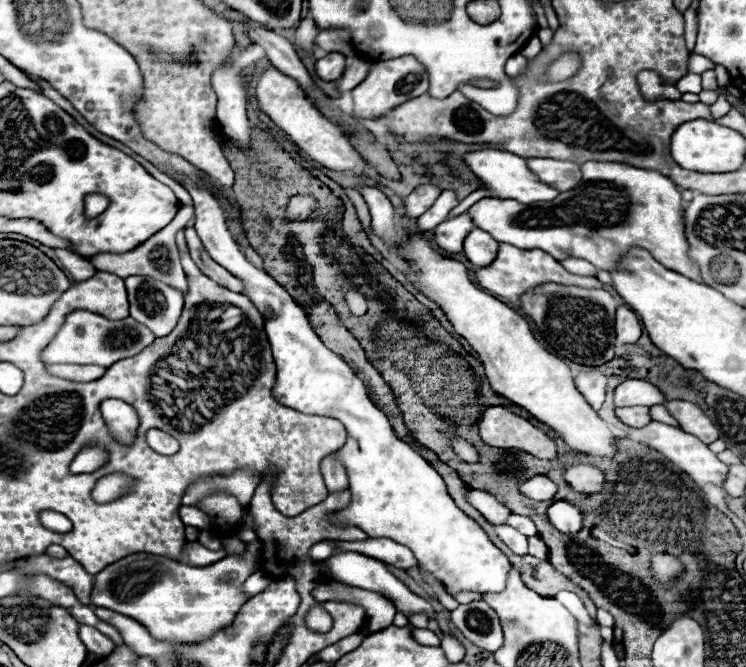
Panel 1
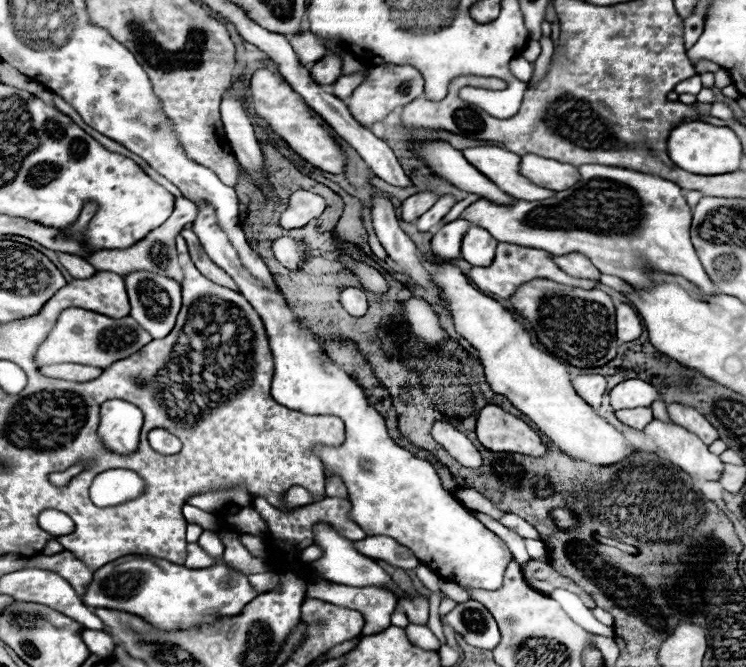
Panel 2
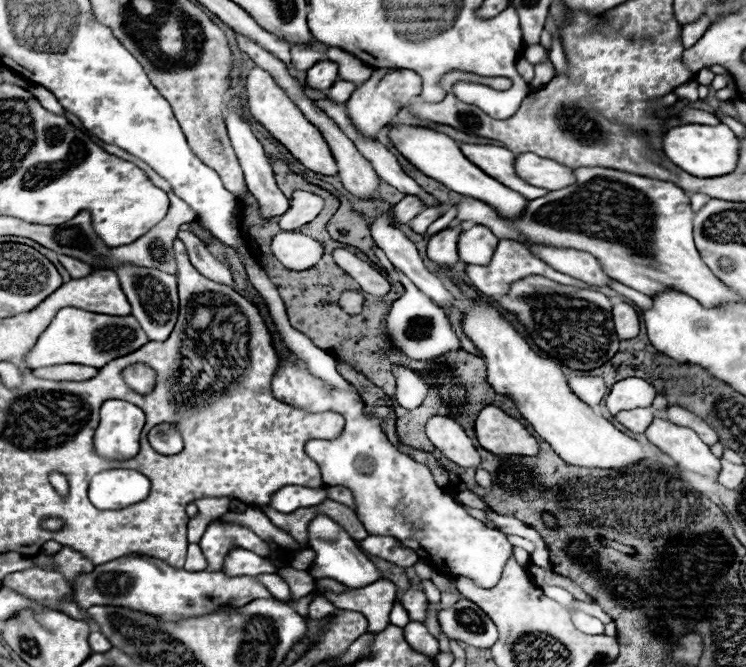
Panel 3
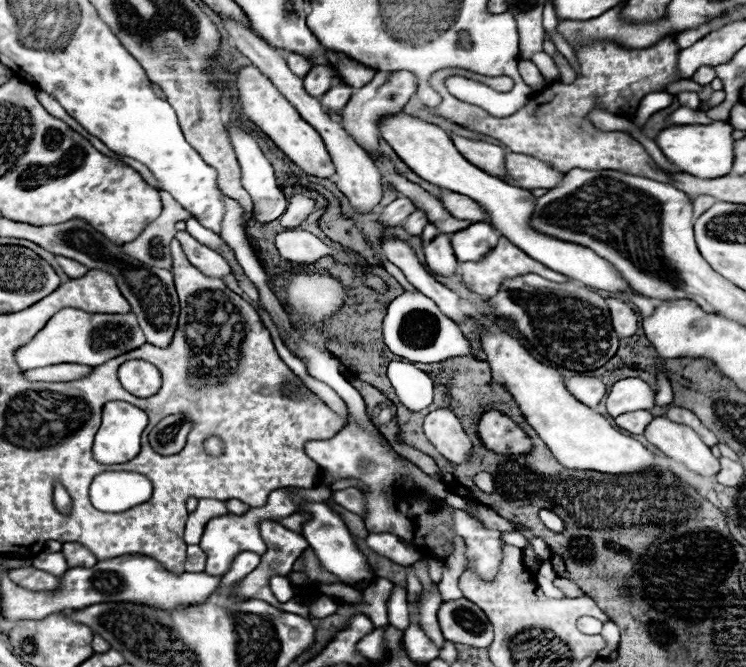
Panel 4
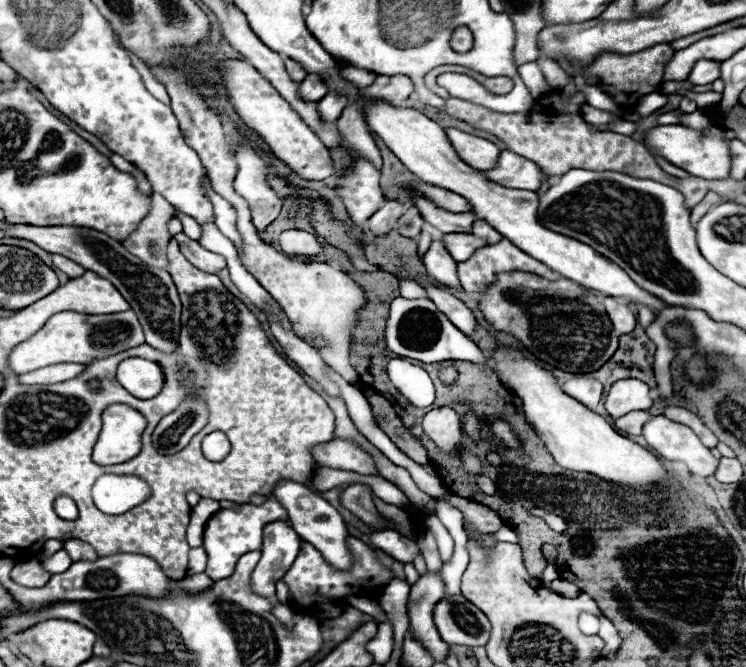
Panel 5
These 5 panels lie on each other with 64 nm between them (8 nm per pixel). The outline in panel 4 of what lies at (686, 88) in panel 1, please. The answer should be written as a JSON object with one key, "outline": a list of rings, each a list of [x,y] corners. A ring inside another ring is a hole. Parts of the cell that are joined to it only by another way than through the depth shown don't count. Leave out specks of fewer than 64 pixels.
{"outline":[[[682,90],[682,92],[678,92],[676,96],[678,96],[678,100],[680,100],[680,104],[682,104],[682,106],[698,108],[698,104],[700,104],[698,94],[696,94],[696,92],[692,92],[692,90]]]}

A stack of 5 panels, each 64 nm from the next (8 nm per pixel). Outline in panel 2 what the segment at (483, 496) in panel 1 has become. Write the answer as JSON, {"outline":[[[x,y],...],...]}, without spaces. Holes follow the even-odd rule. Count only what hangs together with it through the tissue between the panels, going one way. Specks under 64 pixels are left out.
{"outline":[[[460,490],[458,492],[458,500],[466,508],[476,512],[482,512],[482,514],[488,514],[494,520],[498,520],[498,518],[504,516],[504,510],[498,510],[496,504],[492,504],[484,494],[480,494],[476,490]]]}

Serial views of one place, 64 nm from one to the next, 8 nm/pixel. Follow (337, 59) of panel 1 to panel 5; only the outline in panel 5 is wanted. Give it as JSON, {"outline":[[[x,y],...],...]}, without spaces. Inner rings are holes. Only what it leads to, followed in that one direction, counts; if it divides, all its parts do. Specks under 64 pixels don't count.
{"outline":[[[308,74],[304,80],[302,80],[302,84],[300,84],[300,96],[304,98],[304,100],[314,100],[314,102],[318,102],[322,96],[326,96],[328,94],[328,86],[326,86],[326,82],[322,80],[322,76],[318,76],[318,74]]]}

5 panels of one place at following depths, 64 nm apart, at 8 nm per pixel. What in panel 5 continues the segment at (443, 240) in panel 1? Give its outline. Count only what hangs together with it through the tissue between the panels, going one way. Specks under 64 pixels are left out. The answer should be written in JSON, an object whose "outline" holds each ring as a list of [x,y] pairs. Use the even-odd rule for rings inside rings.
{"outline":[[[434,240],[428,252],[422,256],[428,276],[438,284],[446,288],[460,288],[458,276],[456,276],[456,260],[450,256],[450,252],[444,248],[444,242]]]}

